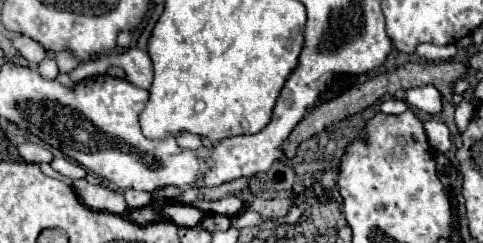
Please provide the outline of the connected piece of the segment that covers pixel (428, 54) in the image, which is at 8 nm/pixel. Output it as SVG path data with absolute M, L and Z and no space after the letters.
M421 44L417 46L417 54L423 60L449 60L457 52L457 46L445 44L445 46L435 46L435 44Z

